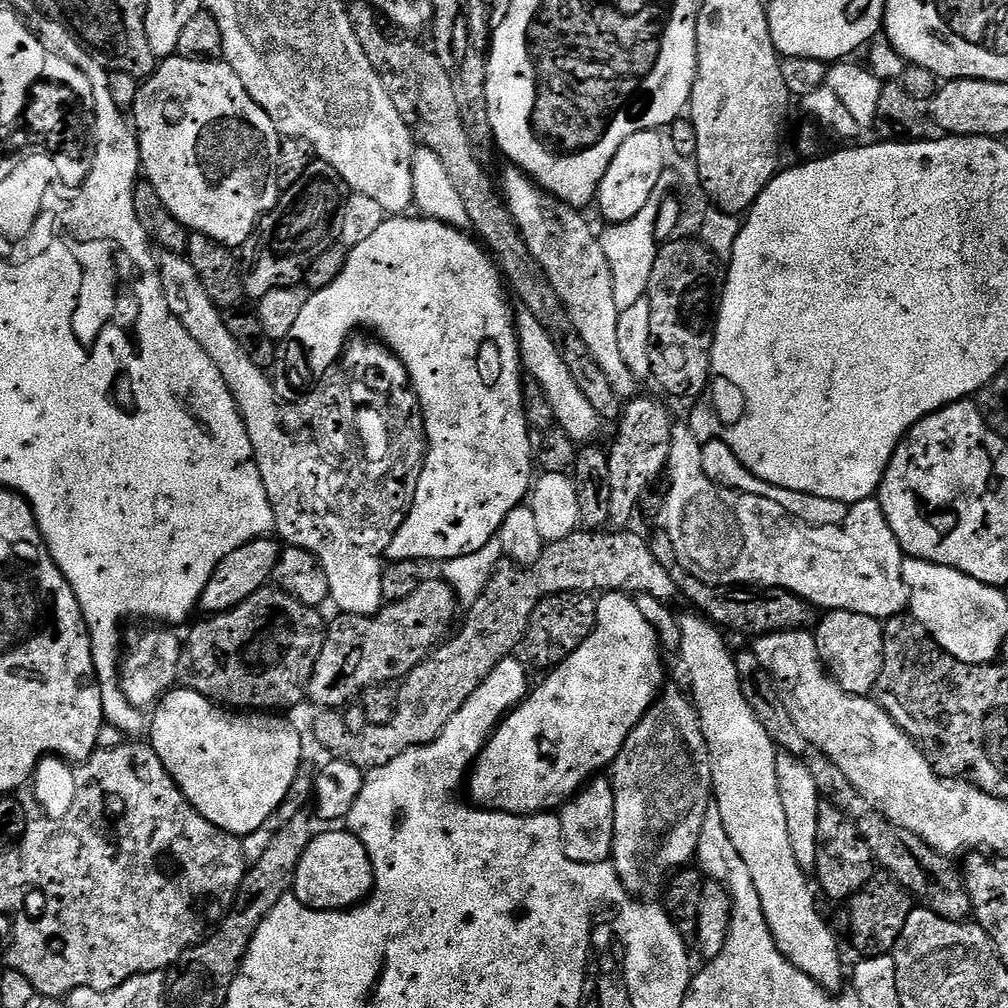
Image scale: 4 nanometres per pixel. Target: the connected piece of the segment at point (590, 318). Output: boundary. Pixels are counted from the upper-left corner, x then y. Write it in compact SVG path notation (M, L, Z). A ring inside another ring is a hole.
M515 166L505 169L504 177L499 177L498 184L530 254L534 254L550 286L554 286L566 314L570 314L570 322L574 322L574 330L582 334L582 342L586 342L594 362L598 362L598 366L602 366L602 374L610 378L610 386L614 386L621 398L635 397L638 381L618 350L620 311L618 306L614 306L612 271L610 262L606 262L599 235L595 231L592 233L583 211L571 208L545 192L522 169Z

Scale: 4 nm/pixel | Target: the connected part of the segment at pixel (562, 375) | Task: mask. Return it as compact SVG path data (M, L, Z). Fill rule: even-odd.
M523 310L515 313L514 323L523 371L531 379L536 380L538 386L542 386L542 390L546 390L546 398L550 398L550 407L554 409L556 424L565 428L571 440L595 441L596 435L599 434L600 427L602 427L601 418L594 410L594 406L590 406L590 401L587 400L582 386L578 386L578 382L574 382L574 374L570 374L570 366L566 366L560 348L546 330L546 326L542 326L542 322L538 322L538 318L534 318L534 314Z

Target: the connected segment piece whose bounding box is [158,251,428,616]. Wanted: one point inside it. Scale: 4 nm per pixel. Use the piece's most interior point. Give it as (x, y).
(374, 444)

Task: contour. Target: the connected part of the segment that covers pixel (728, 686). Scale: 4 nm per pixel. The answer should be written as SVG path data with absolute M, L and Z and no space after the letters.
M691 615L679 617L681 648L678 659L688 671L688 680L692 683L690 699L696 707L702 734L708 743L714 806L722 814L722 826L726 826L726 834L730 834L734 850L742 854L742 862L746 862L749 868L750 878L754 878L754 887L758 889L758 898L762 902L762 914L766 918L766 926L770 926L770 934L774 938L776 948L794 967L802 970L802 974L814 978L814 982L822 985L827 992L839 993L843 989L840 987L843 984L845 987L846 984L846 968L844 972L844 964L840 961L840 944L836 941L831 926L824 921L823 914L816 909L817 893L809 877L798 866L798 858L794 858L794 846L790 846L790 830L786 830L786 810L782 810L782 794L778 790L777 746L770 734L766 734L766 726L758 722L758 718L750 710L750 702L746 702L742 694L736 657L731 651L728 653L728 644L724 641L725 633L707 616Z

